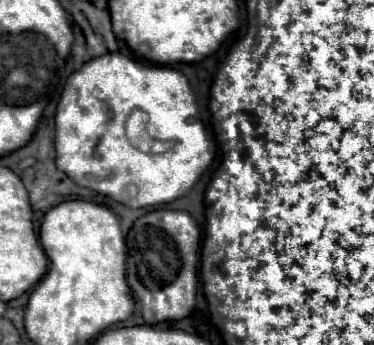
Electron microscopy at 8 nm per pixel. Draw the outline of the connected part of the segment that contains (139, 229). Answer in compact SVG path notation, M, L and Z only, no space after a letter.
M155 210L141 216L131 226L127 234L127 248L131 254L127 258L127 282L141 304L141 314L147 324L181 320L195 308L197 288L195 250L199 250L199 236L201 234L197 222L187 212L181 210Z

